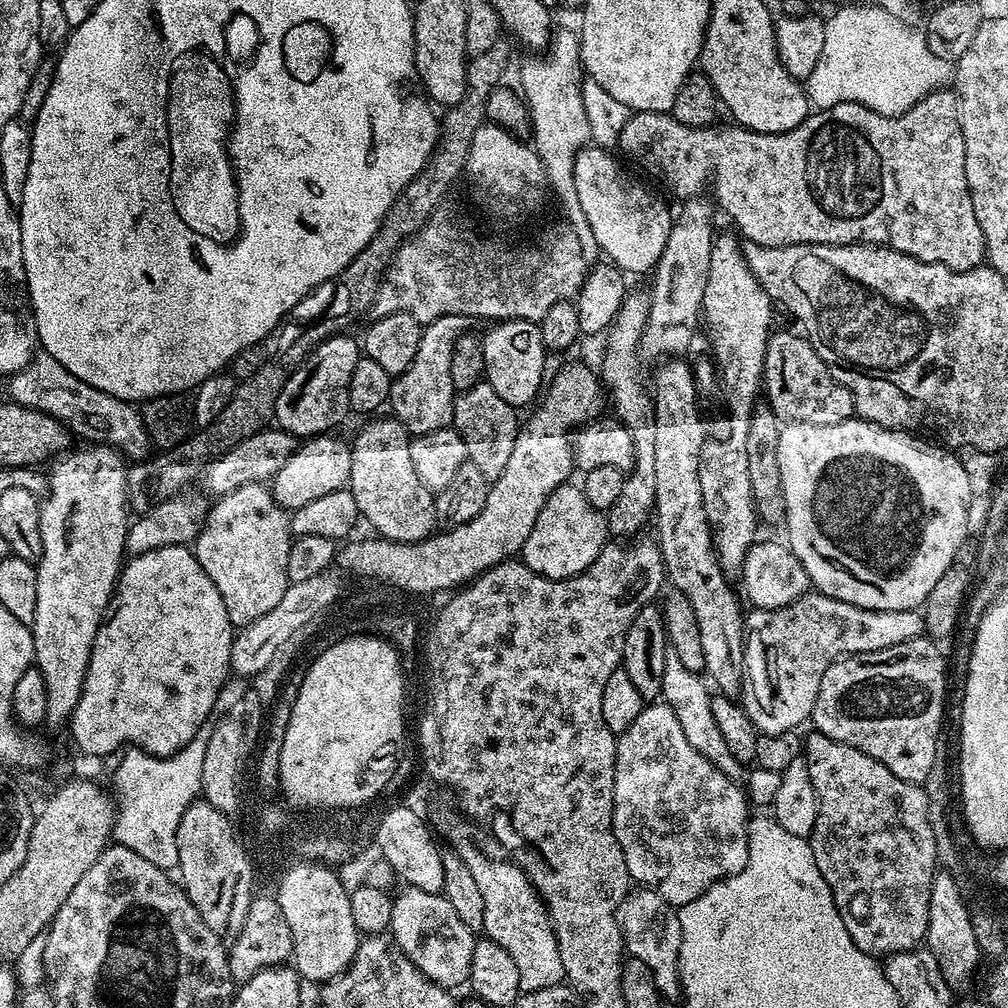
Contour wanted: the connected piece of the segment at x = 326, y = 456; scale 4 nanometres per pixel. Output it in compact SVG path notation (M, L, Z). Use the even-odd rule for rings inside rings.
M325 434L305 439L288 459L286 466L282 466L282 470L271 477L272 496L280 503L281 508L295 510L306 506L306 502L314 502L326 494L334 494L334 490L349 487L352 449L345 441L343 444L334 437L335 435Z

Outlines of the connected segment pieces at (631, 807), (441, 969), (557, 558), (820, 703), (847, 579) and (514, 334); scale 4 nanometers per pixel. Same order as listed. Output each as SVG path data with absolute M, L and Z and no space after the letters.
M663 702L649 703L634 718L634 722L624 732L619 733L616 741L616 761L614 762L614 794L612 795L612 832L618 838L618 846L626 858L628 875L637 885L649 888L658 893L660 897L673 906L691 906L694 898L700 897L710 886L714 886L719 880L727 876L738 874L746 866L748 861L748 821L750 819L749 801L741 787L729 779L726 774L719 772L709 760L702 758L694 746L686 738L679 724L674 710Z
M417 888L404 890L394 899L394 914L390 935L400 950L436 984L449 990L467 981L470 974L470 954L474 943L474 934L464 925L462 918L454 914L454 906L443 895L435 892L423 892Z
M563 482L558 485L553 493L546 499L538 514L534 528L530 530L530 536L523 540L524 548L523 563L528 565L530 570L534 570L539 576L545 576L551 580L565 580L568 576L576 576L579 572L585 572L593 567L601 559L606 545L606 516L599 512L590 502L586 502L586 494L579 483Z
M919 638L877 652L858 653L835 660L826 674L822 674L822 686L810 714L810 720L816 723L813 724L815 731L870 754L870 758L882 762L882 766L898 778L923 785L934 765L945 719L946 662L944 666L944 656L935 647L937 645L931 639Z
M859 418L838 422L835 428L781 427L778 470L782 470L782 490L786 494L786 523L788 523L786 540L794 555L802 562L809 581L821 593L842 602L852 603L856 607L872 608L874 611L919 609L933 590L934 584L942 579L946 570L958 560L961 555L959 554L960 547L963 546L964 540L967 541L970 536L967 532L967 507L974 499L970 478L964 469L964 461L959 455L953 454L935 443L932 443L933 445L916 444L916 440L915 435L894 434L891 428L870 426L867 420Z
M506 320L491 328L494 329L488 336L486 335L484 348L486 383L495 390L498 398L502 398L517 410L523 409L523 404L531 405L541 395L542 385L546 380L546 375L544 376L546 349L542 334L531 320Z

